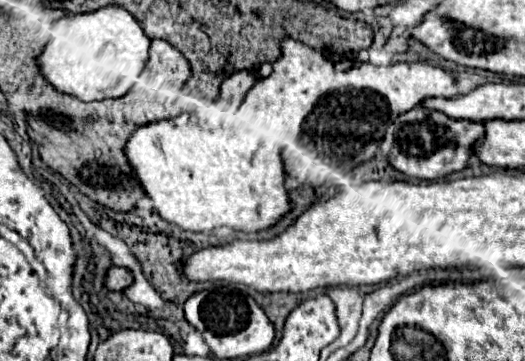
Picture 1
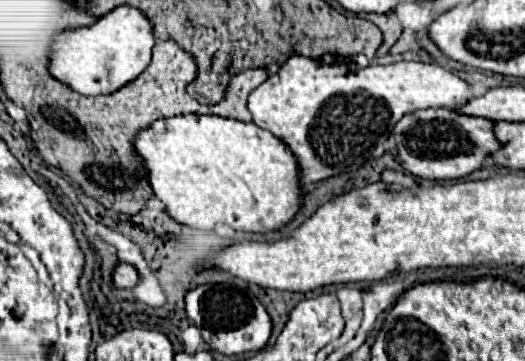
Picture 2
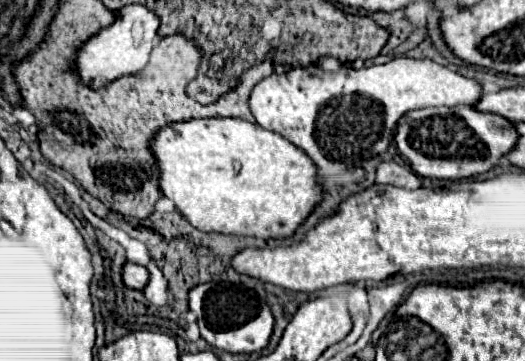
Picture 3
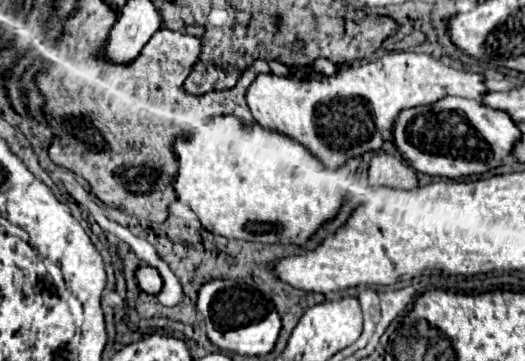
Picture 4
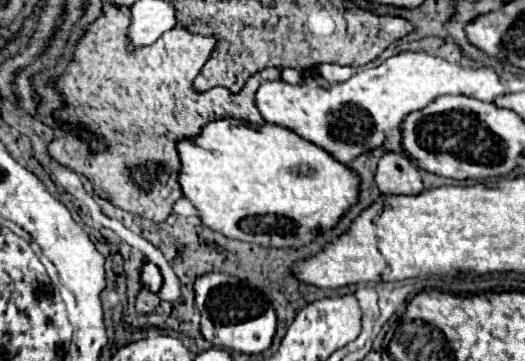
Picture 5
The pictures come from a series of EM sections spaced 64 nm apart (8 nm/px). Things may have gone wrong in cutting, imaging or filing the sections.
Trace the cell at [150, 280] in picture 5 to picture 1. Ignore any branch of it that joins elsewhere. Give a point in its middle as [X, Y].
[118, 279]

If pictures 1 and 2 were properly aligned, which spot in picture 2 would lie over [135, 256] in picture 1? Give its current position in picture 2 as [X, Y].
[131, 254]

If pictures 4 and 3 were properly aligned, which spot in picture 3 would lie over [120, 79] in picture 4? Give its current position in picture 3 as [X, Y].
[126, 80]

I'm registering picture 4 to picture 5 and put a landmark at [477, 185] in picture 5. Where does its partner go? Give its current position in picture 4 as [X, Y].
[472, 183]

